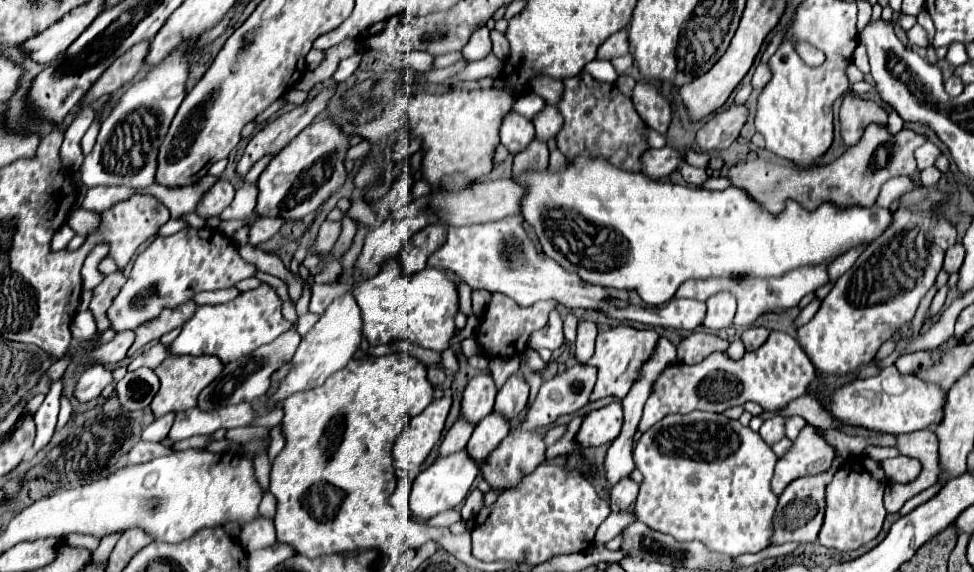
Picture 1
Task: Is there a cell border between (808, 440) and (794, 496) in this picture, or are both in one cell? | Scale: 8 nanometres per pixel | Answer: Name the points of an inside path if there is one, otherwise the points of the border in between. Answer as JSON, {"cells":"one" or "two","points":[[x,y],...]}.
{"cells":"two","points":[[778,498],[785,492],[789,483],[801,477],[825,474],[827,471],[830,471],[836,457]]}

